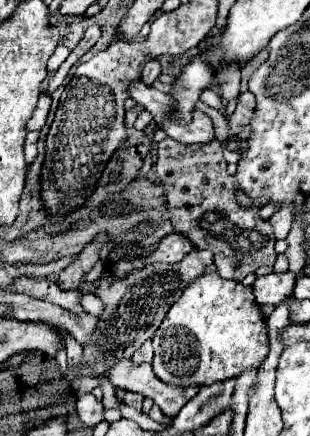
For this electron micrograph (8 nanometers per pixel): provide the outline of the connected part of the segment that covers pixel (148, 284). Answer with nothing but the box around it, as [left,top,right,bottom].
[66,233,212,379]

